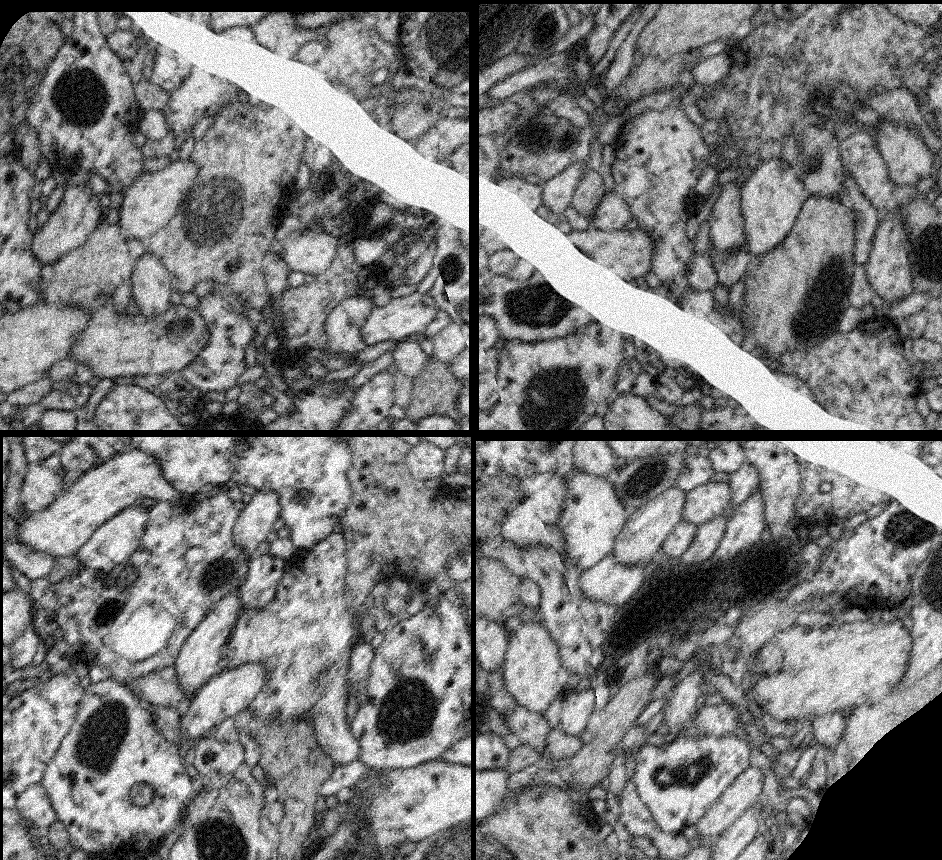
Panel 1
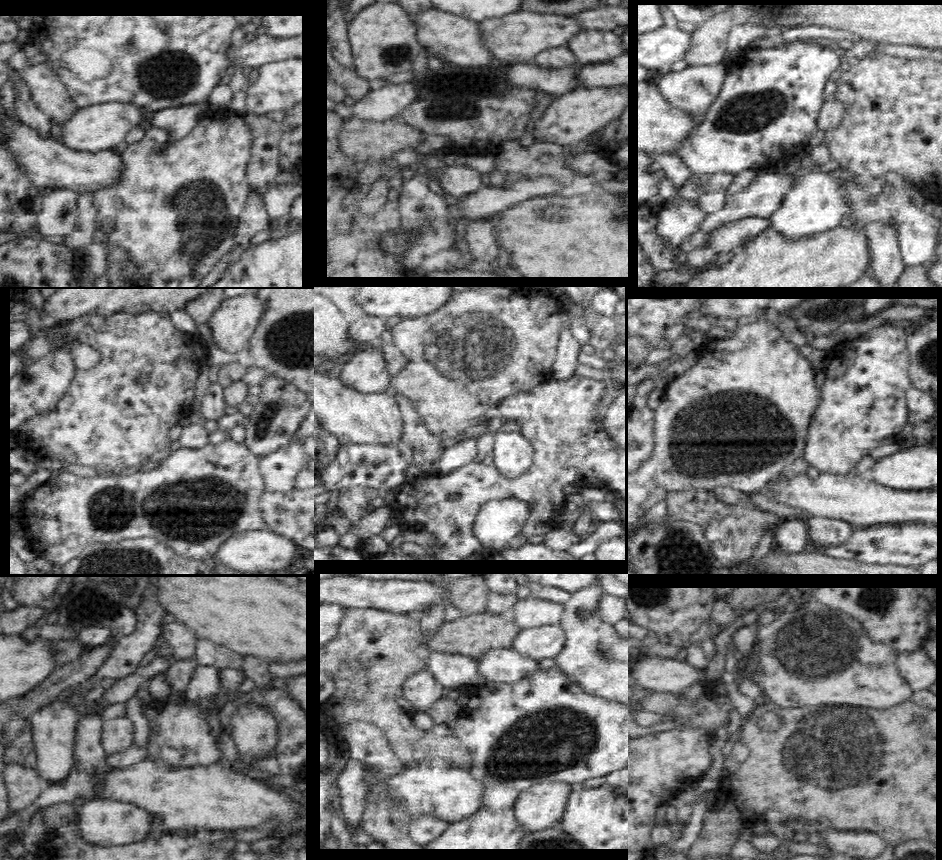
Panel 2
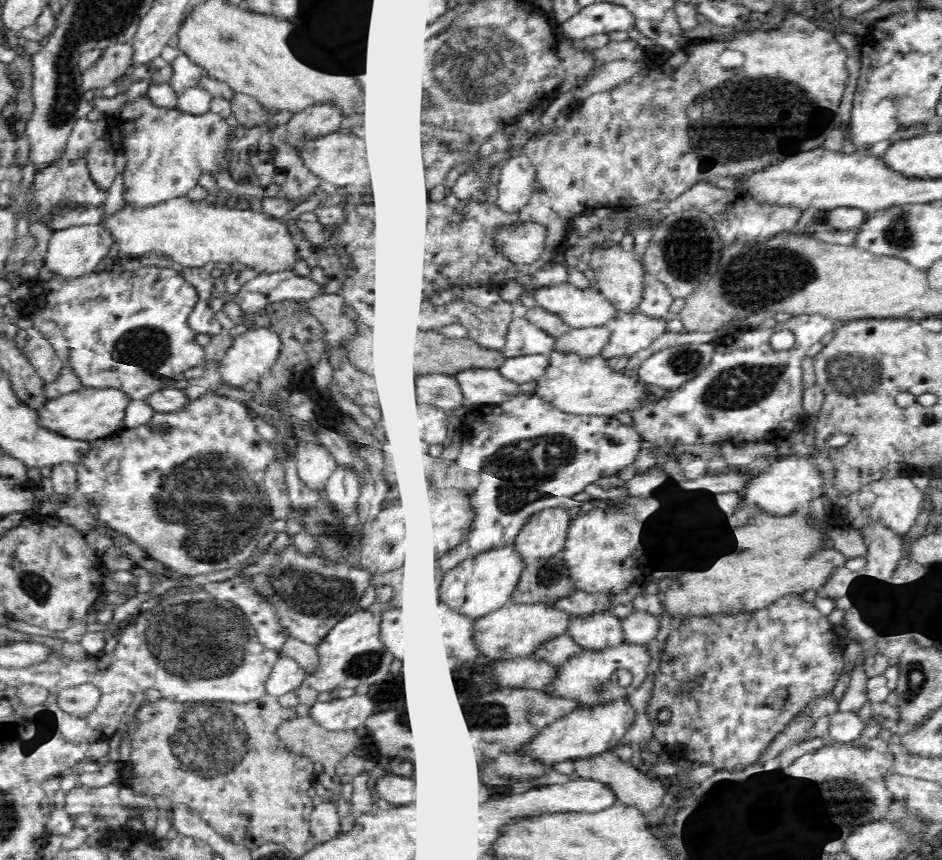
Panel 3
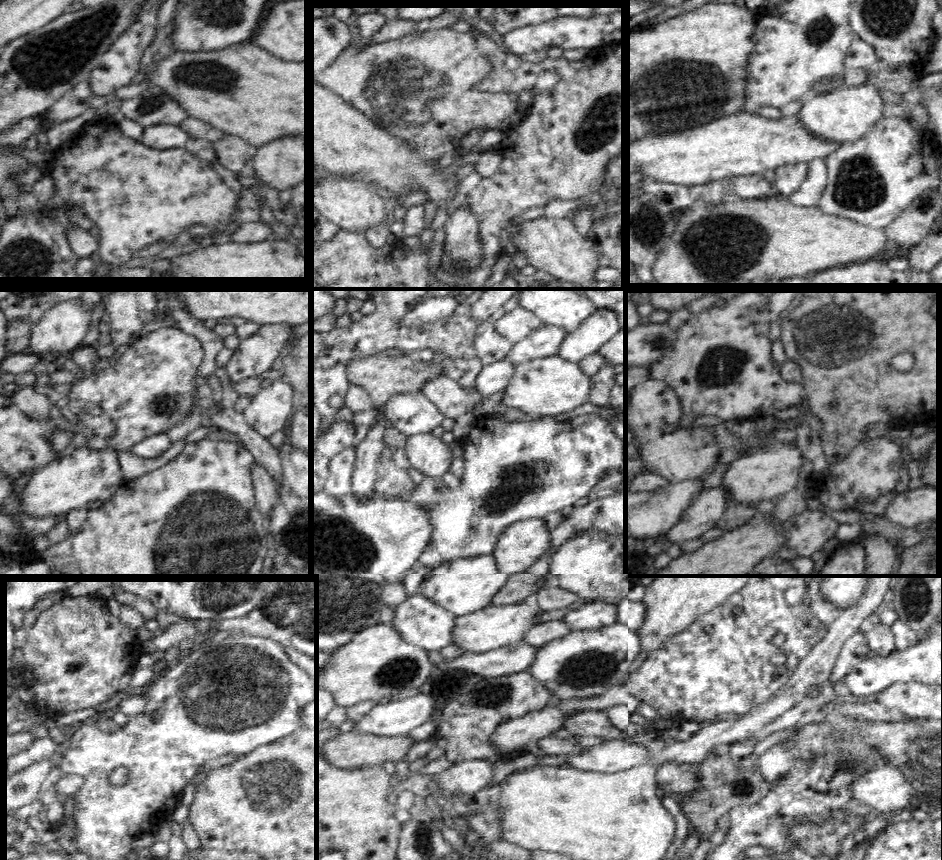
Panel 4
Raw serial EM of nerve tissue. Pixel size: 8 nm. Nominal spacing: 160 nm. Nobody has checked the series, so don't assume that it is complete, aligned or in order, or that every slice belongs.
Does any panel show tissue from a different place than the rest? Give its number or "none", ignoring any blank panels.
none

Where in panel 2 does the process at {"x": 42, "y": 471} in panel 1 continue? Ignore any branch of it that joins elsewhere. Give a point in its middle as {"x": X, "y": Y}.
{"x": 118, "y": 734}

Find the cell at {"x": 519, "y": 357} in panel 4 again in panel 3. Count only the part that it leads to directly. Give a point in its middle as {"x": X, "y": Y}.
{"x": 594, "y": 341}

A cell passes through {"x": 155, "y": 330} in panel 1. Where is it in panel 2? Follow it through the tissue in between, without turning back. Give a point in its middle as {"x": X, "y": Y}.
{"x": 353, "y": 416}

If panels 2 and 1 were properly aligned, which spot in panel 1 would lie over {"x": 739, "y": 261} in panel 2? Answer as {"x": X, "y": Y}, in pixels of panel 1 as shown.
{"x": 756, "y": 320}

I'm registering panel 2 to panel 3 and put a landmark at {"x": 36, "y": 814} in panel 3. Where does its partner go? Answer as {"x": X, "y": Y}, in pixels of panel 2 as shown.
{"x": 643, "y": 836}

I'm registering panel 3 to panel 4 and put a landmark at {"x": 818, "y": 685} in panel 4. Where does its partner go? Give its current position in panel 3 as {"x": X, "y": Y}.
{"x": 805, "y": 736}

